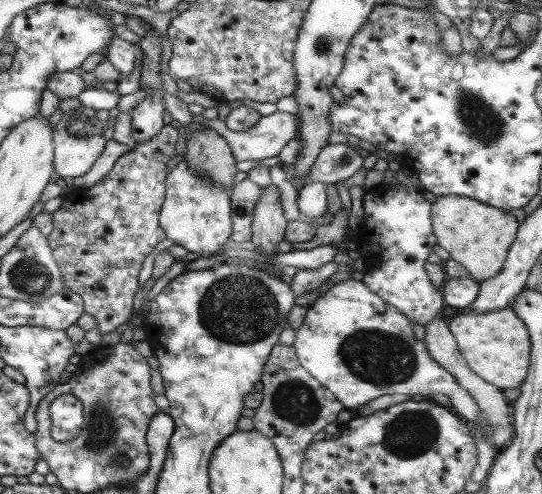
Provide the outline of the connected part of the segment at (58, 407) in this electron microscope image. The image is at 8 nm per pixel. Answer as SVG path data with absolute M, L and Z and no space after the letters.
M62 393L48 406L49 436L54 442L66 443L84 425L82 404L70 393Z

